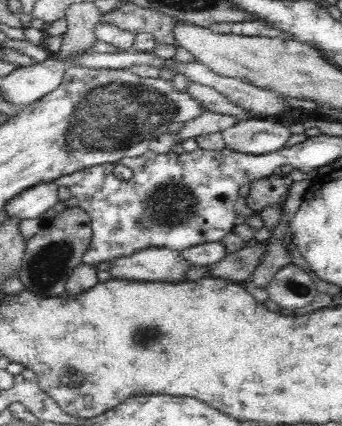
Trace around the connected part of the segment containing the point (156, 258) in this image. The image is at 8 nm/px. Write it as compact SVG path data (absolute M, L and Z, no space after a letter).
M147 248L111 260L108 271L115 279L145 282L181 282L191 264L169 248Z

